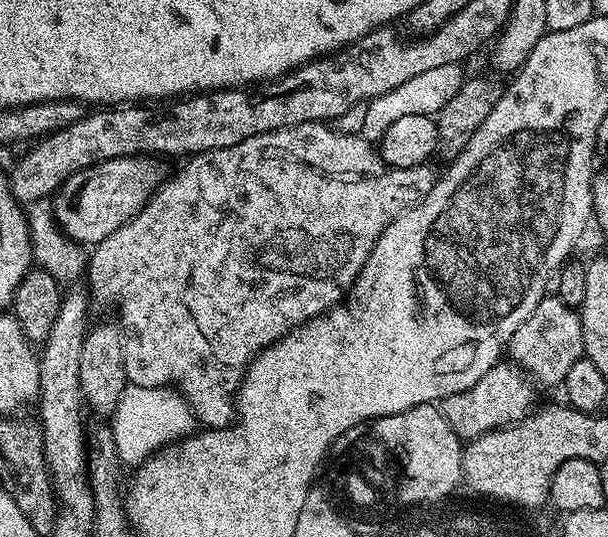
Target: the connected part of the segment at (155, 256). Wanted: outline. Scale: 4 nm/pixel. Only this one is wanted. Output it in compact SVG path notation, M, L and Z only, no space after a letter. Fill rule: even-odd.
M323 122L295 124L292 128L257 134L253 138L245 138L245 142L237 142L237 146L198 153L184 164L187 165L176 176L174 173L163 181L163 185L152 194L150 202L129 223L109 234L109 238L100 244L94 245L87 262L85 284L92 301L119 304L117 323L125 337L123 353L128 381L137 388L174 386L187 399L200 425L227 428L236 419L235 397L247 375L251 359L264 348L283 339L294 328L306 324L315 316L322 316L336 304L344 303L377 238L402 212L412 208L421 199L421 193L435 183L437 176L436 173L423 172L427 170L422 167L386 167L376 149L360 135L344 135Z

